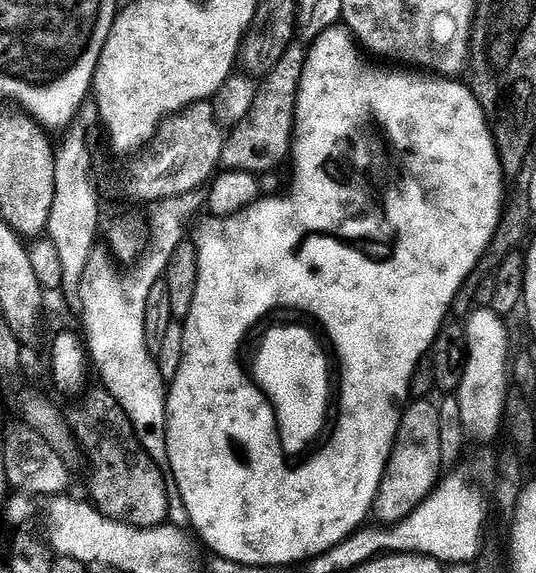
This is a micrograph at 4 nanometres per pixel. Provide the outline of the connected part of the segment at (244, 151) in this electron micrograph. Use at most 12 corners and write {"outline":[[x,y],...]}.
{"outline":[[309,51],[277,56],[246,119],[225,170],[265,175],[287,162]]}

